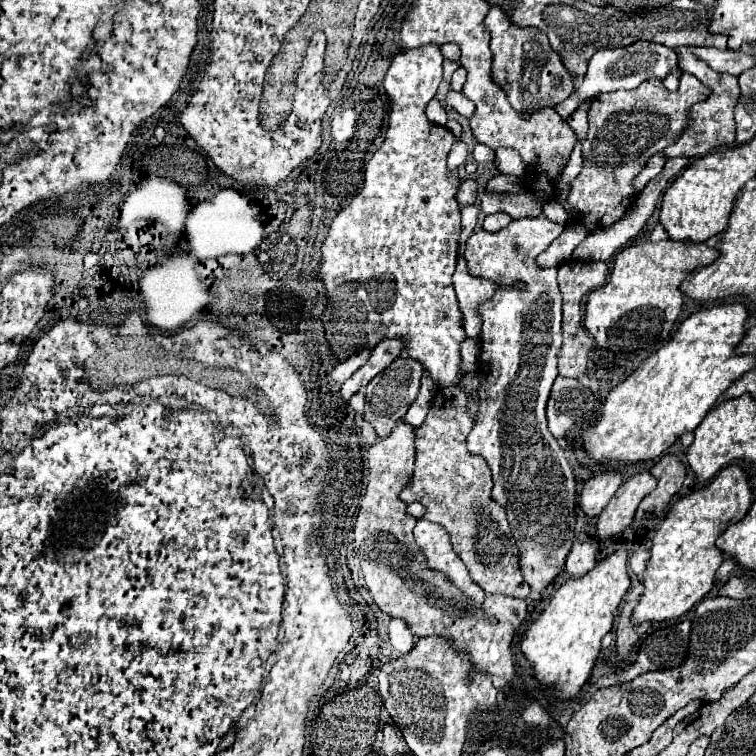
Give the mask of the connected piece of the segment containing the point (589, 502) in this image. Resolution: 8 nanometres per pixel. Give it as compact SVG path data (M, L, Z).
M607 469L597 475L593 475L579 497L581 509L587 513L587 517L597 517L603 507L609 503L609 499L615 495L615 491L623 483L623 473L619 469Z

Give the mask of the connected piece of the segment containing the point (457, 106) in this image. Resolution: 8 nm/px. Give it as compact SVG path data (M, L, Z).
M449 91L449 93L447 93L447 105L453 107L457 113L461 113L461 115L467 117L467 119L475 113L473 101L465 99L465 95L455 95L455 91Z

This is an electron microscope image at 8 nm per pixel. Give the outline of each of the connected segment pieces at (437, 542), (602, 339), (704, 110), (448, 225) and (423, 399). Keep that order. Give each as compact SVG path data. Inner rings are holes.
M419 519L413 533L417 547L427 559L429 569L447 575L447 579L467 597L473 607L481 607L485 601L485 591L477 583L473 583L469 571L465 571L465 563L451 547L449 533L441 525L431 523L427 519Z
M645 241L643 245L629 245L623 251L617 253L615 261L613 261L613 273L609 275L607 283L597 289L591 291L587 297L587 307L585 307L585 327L587 331L595 337L597 347L609 349L609 351L635 351L635 349L649 349L659 345L661 341L665 341L671 331L673 325L679 317L681 305L683 305L683 293L679 289L681 281L695 269L701 265L709 265L719 257L719 251L709 247L707 243L695 243L695 241Z
M679 47L675 49L679 53L679 59L681 59L681 69L685 73L693 73L701 83L705 83L709 89L711 89L711 95L701 101L701 103L695 103L689 113L687 113L687 127L681 131L679 139L671 145L667 145L661 155L665 155L667 159L671 157L701 157L701 155L707 155L709 151L713 149L719 149L719 147L727 147L731 143L735 143L735 121L733 121L733 109L737 105L737 99L741 95L741 89L739 89L739 83L737 83L737 77L733 75L725 75L725 73L717 73L713 69L707 67L707 63L701 63L701 59L697 59L695 55L691 55L691 51L687 47Z
M437 45L403 51L391 61L383 81L393 103L389 129L383 145L365 167L359 193L331 221L321 245L323 275L377 277L373 283L383 283L385 289L397 287L397 303L417 303L415 295L421 301L435 295L435 291L439 293L445 281L451 283L461 235L459 205L455 201L457 175L447 171L447 155L455 137L425 117L425 107L435 97L441 77L443 55ZM425 163L437 163L439 171L425 171L429 169Z
M425 375L425 379L421 379L421 391L419 391L419 397L417 401L409 407L409 411L405 413L403 421L413 425L413 427L419 427L427 413L429 413L429 407L431 407L431 401L433 401L433 393L435 393L435 385L433 385L433 379L429 379L429 375Z

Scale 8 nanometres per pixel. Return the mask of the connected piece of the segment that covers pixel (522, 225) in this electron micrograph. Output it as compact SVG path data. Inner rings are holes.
M539 215L539 217L521 217L521 219L515 219L511 221L505 229L497 231L497 233L491 233L491 231L475 231L469 241L467 241L467 247L465 247L465 259L467 259L467 267L469 267L469 273L475 275L475 277L485 277L489 281L495 281L499 283L503 289L499 293L493 295L491 301L483 303L479 307L479 313L481 313L481 319L483 319L483 327L481 327L481 335L479 335L479 341L481 344L480 362L478 366L478 375L481 379L481 385L479 385L479 399L481 399L481 407L479 407L479 421L475 423L475 427L471 429L469 437L467 437L467 447L471 453L483 457L491 469L491 475L493 475L493 499L507 511L507 519L509 519L509 525L511 525L511 531L513 531L513 537L517 539L517 547L519 547L519 567L521 567L521 573L523 573L523 579L531 585L533 591L541 593L545 591L557 575L561 575L565 571L565 559L567 559L567 553L571 551L571 545L575 541L575 517L577 517L577 493L575 493L575 477L573 477L573 471L569 467L569 461L565 457L565 451L561 449L561 445L557 443L557 439L551 435L551 431L547 429L547 401L549 401L549 395L551 395L551 387L557 379L557 361L559 361L559 351L561 351L561 345L563 345L563 335L561 335L561 291L557 287L557 271L558 268L541 268L535 265L535 257L539 253L543 253L553 239L557 239L561 233L563 233L563 225L557 225L553 221L549 221L545 215ZM515 281L523 281L525 283L525 289L519 291L519 289L511 289L509 285L515 283Z

